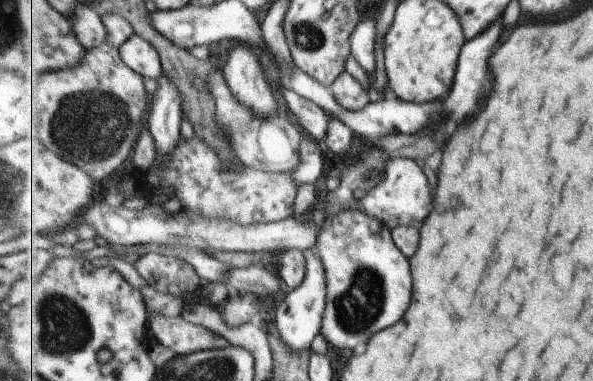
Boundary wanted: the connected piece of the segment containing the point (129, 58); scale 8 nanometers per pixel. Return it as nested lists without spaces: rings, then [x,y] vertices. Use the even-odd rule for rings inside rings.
[[[134,35],[121,46],[121,53],[124,60],[143,77],[159,81],[165,76],[162,57],[146,37]]]

